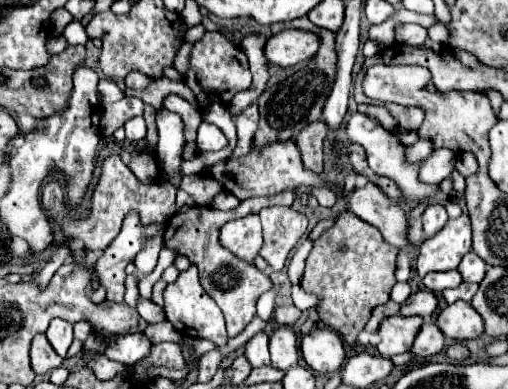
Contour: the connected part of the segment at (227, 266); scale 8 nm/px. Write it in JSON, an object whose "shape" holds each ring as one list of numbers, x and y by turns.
{"shape":[[285,190,281,194,271,196,271,202,269,202,267,196,249,198,249,200,243,200,235,210,229,210,229,212,221,212,217,208,205,208,205,206,189,208,183,214,175,214,165,224,165,234,163,234,165,246,173,248,177,254,185,254,193,264,197,264,199,276,201,276,201,284,203,284,205,292,221,308,221,312,225,316,225,322,227,322,227,332,229,332,231,338,237,336,251,322,251,318,255,316,257,298,263,292,267,292,273,284,271,284,269,276,265,276,263,272,259,272,255,268,255,264,237,260,229,250,219,246,219,242,217,242,219,230,221,230,221,226,225,222,235,220,235,218,243,218,247,214,255,214,261,208,267,208,267,206,291,206,295,198,297,198,297,194,293,190]]}

